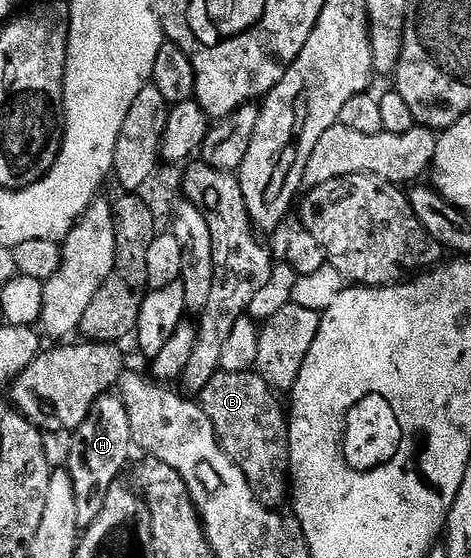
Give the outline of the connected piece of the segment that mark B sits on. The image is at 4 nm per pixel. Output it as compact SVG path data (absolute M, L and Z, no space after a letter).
M220 370L215 377L211 377L211 381L207 381L207 385L199 393L200 405L215 429L215 437L219 441L223 453L227 453L227 457L231 457L231 461L235 461L235 465L239 465L239 469L247 477L247 485L251 485L255 497L270 509L280 508L280 503L284 499L286 502L291 491L289 420L286 408L284 406L281 408L281 403L277 398L279 398L278 392L269 387L267 381L256 370L240 371L239 373Z

